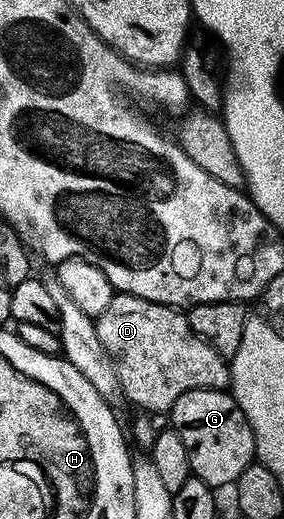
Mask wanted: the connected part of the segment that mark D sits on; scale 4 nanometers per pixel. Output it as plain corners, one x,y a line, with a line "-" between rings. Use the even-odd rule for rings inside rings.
117,292
95,323
99,342
103,342
103,350
107,350
119,374
124,399
138,404
138,409
150,414
169,412
187,390
230,387
230,361
191,330
184,311
144,300
130,292

